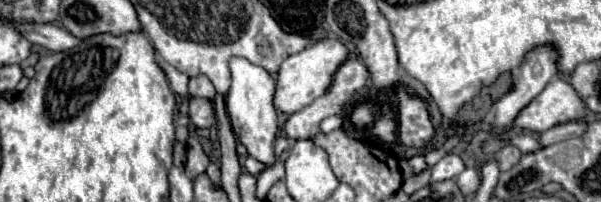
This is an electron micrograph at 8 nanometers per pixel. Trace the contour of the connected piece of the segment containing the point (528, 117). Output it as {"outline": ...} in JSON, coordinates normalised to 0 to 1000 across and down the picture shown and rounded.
{"outline":[[[917,396],[910,436],[877,525],[857,594],[860,634],[884,653],[907,653],[927,614],[957,604],[973,574],[970,495],[943,396]]]}

